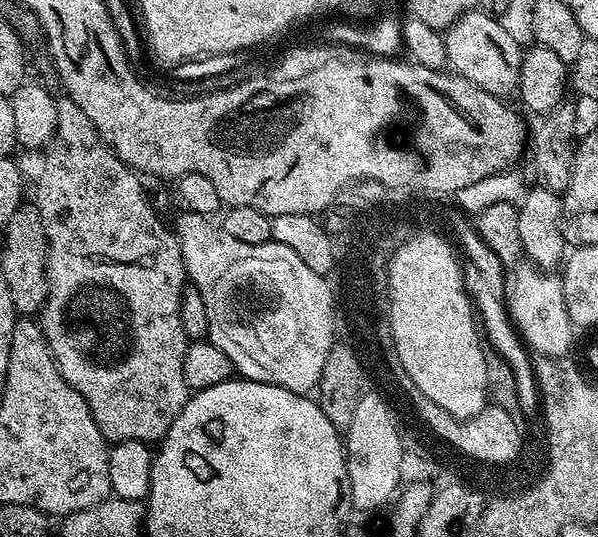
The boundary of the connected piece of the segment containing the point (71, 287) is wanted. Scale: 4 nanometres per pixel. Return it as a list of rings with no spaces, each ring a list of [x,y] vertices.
[[[68,98],[57,100],[57,125],[45,154],[45,165],[42,166],[41,177],[37,180],[37,200],[35,200],[35,206],[39,210],[45,227],[45,237],[49,243],[45,267],[49,282],[49,296],[45,299],[45,305],[41,307],[39,313],[41,332],[46,342],[49,343],[49,349],[53,351],[59,374],[63,374],[65,381],[75,390],[79,390],[79,394],[83,394],[106,441],[142,440],[147,445],[160,442],[167,434],[167,430],[171,430],[171,422],[179,418],[183,406],[189,401],[191,395],[191,390],[187,386],[187,378],[183,376],[183,358],[187,339],[183,330],[183,321],[180,318],[181,299],[187,287],[187,277],[183,254],[174,229],[170,225],[168,228],[157,217],[157,212],[153,209],[153,204],[149,201],[144,186],[141,185],[142,177],[132,168],[127,167],[110,148],[103,144],[91,118],[87,118],[87,114],[83,114],[83,110],[79,110],[79,106],[75,106],[73,100]]]

